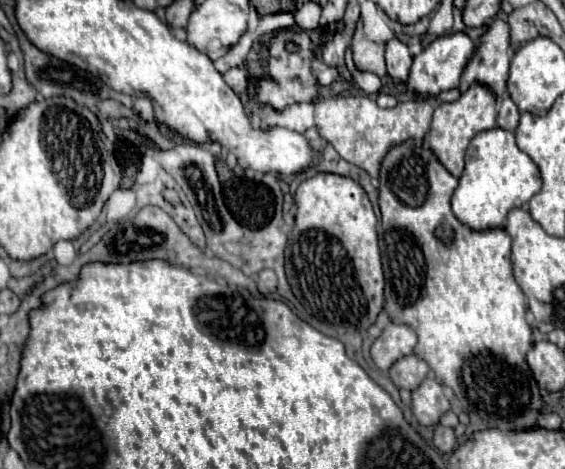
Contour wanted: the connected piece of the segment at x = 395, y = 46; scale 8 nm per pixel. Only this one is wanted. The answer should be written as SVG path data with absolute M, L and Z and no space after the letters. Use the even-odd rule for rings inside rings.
M396 37L386 43L386 71L392 77L394 83L406 83L410 73L412 57L408 53L408 47L398 41Z

